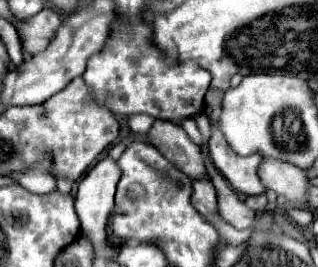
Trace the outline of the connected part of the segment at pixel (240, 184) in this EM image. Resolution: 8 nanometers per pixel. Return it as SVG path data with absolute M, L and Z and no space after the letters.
M218 122L210 124L210 142L208 142L208 150L210 150L210 158L214 162L214 166L222 172L222 176L232 184L232 188L240 194L246 196L254 196L254 194L262 194L266 188L262 186L260 178L256 176L256 168L262 160L262 156L252 154L252 156L238 156L228 142L224 140L224 134L220 132Z

